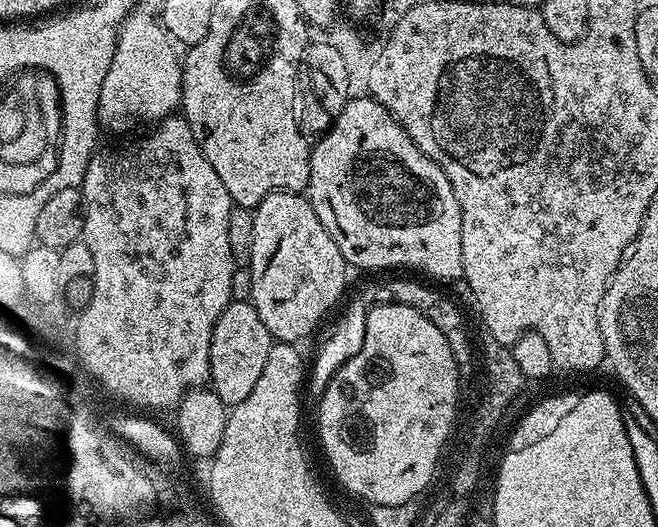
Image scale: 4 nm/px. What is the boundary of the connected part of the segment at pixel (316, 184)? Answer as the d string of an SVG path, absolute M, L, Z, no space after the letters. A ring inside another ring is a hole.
M361 94L357 100L356 97L349 99L348 104L335 116L331 123L332 129L317 144L315 141L311 145L310 178L308 179L306 195L312 201L314 214L318 214L318 222L322 222L322 226L326 226L330 238L334 238L334 242L339 246L345 261L353 269L421 268L422 271L429 272L430 275L437 276L440 280L459 281L464 274L464 267L462 266L462 218L460 217L458 198L454 198L454 190L443 170L410 139L404 127L395 120L392 113L387 112L377 100L372 99L367 94Z

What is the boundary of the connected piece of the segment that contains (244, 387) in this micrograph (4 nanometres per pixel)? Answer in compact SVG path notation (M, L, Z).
M233 300L222 310L218 322L214 326L214 334L210 338L210 388L218 394L218 398L225 406L243 402L249 396L250 390L262 378L262 369L266 366L266 358L270 358L270 350L274 341L270 330L266 330L266 322L258 318L258 310L247 300Z

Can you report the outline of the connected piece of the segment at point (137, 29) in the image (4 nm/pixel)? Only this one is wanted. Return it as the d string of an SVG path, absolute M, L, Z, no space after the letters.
M133 7L118 26L116 49L100 91L98 123L101 129L128 132L135 124L155 125L180 108L182 60L177 45L160 23L157 13Z

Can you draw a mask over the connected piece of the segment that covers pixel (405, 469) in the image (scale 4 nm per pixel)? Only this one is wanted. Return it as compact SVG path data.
M371 305L366 318L366 336L363 339L362 348L334 374L323 396L318 400L320 404L320 444L324 447L325 454L328 455L328 464L332 467L337 482L346 491L353 492L354 495L361 496L364 500L369 500L369 505L372 506L378 504L398 506L415 501L417 499L415 496L427 489L424 480L428 480L428 472L432 472L432 464L436 460L436 448L440 448L440 440L444 440L444 428L448 428L448 416L452 416L452 392L457 392L461 386L462 377L456 371L450 342L446 342L442 330L438 330L438 326L430 322L427 314L412 309L408 305Z

